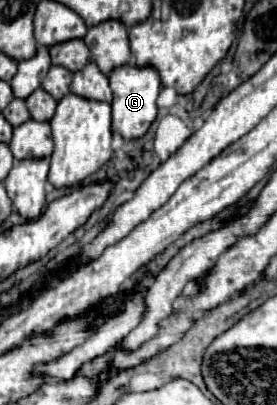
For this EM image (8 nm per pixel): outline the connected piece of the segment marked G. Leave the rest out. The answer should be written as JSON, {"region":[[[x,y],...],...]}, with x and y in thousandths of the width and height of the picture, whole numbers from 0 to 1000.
{"region":[[[440,160],[397,175],[397,215],[412,230],[404,244],[404,323],[433,328],[448,343],[513,338],[549,299],[563,294],[563,240],[578,230],[578,185],[556,165],[498,165],[498,160]]]}

